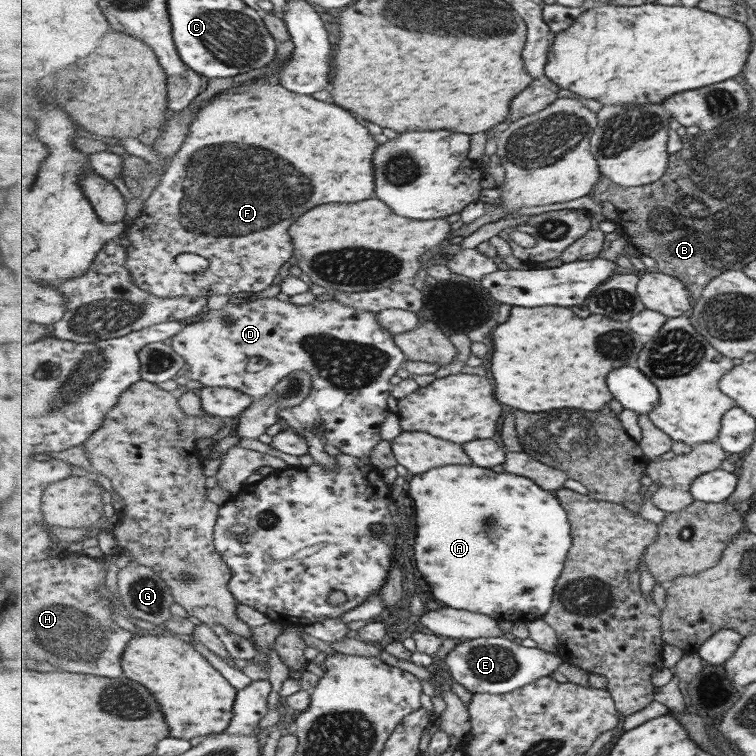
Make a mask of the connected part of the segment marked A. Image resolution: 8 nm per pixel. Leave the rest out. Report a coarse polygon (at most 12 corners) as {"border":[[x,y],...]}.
{"border":[[473,466],[414,475],[437,600],[551,608],[573,546],[554,490]]}

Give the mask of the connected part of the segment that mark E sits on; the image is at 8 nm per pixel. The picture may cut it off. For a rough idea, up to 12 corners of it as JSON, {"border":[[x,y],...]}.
{"border":[[507,637],[447,653],[472,693],[507,694],[553,674],[558,654]]}

